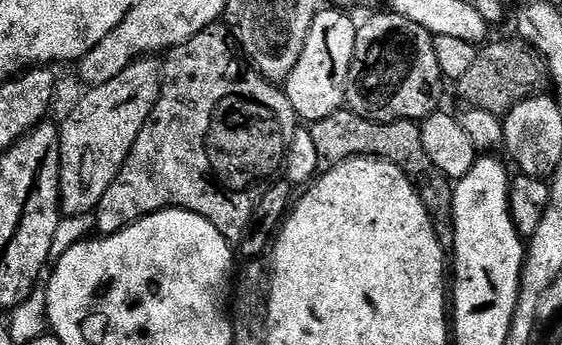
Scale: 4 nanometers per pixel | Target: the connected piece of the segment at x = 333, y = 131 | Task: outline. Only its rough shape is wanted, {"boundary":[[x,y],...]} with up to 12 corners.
{"boundary":[[342,108],[308,127],[319,171],[382,158],[406,174],[453,244],[454,183],[427,156],[416,122]]}

